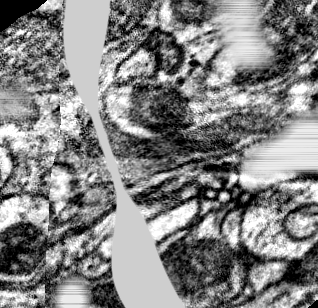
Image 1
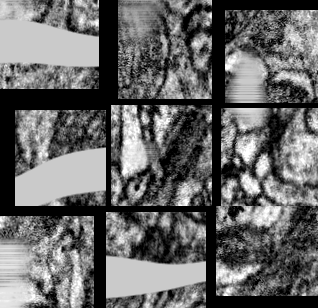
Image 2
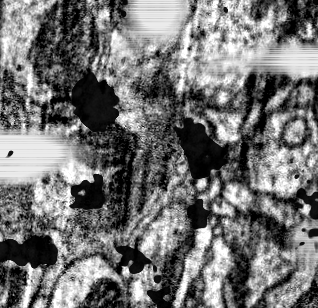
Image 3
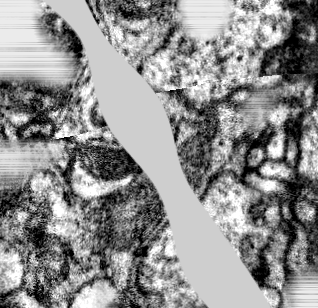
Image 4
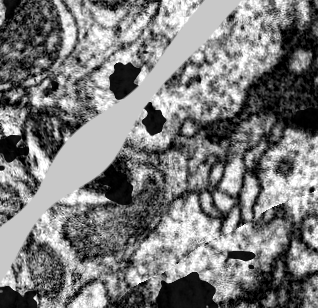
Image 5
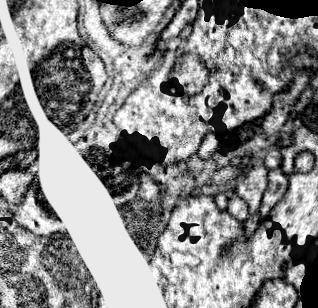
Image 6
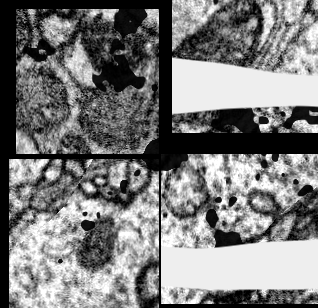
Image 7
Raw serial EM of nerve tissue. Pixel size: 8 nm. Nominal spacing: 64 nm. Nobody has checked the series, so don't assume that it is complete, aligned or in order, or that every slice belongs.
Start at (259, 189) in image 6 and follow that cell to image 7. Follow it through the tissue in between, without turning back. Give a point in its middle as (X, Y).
(117, 172)

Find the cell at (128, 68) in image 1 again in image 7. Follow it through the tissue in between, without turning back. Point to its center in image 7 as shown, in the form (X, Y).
(59, 28)

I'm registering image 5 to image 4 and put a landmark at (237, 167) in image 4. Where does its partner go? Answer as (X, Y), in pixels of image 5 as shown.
(193, 196)

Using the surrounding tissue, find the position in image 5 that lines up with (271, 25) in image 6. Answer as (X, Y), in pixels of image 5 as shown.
(268, 8)

